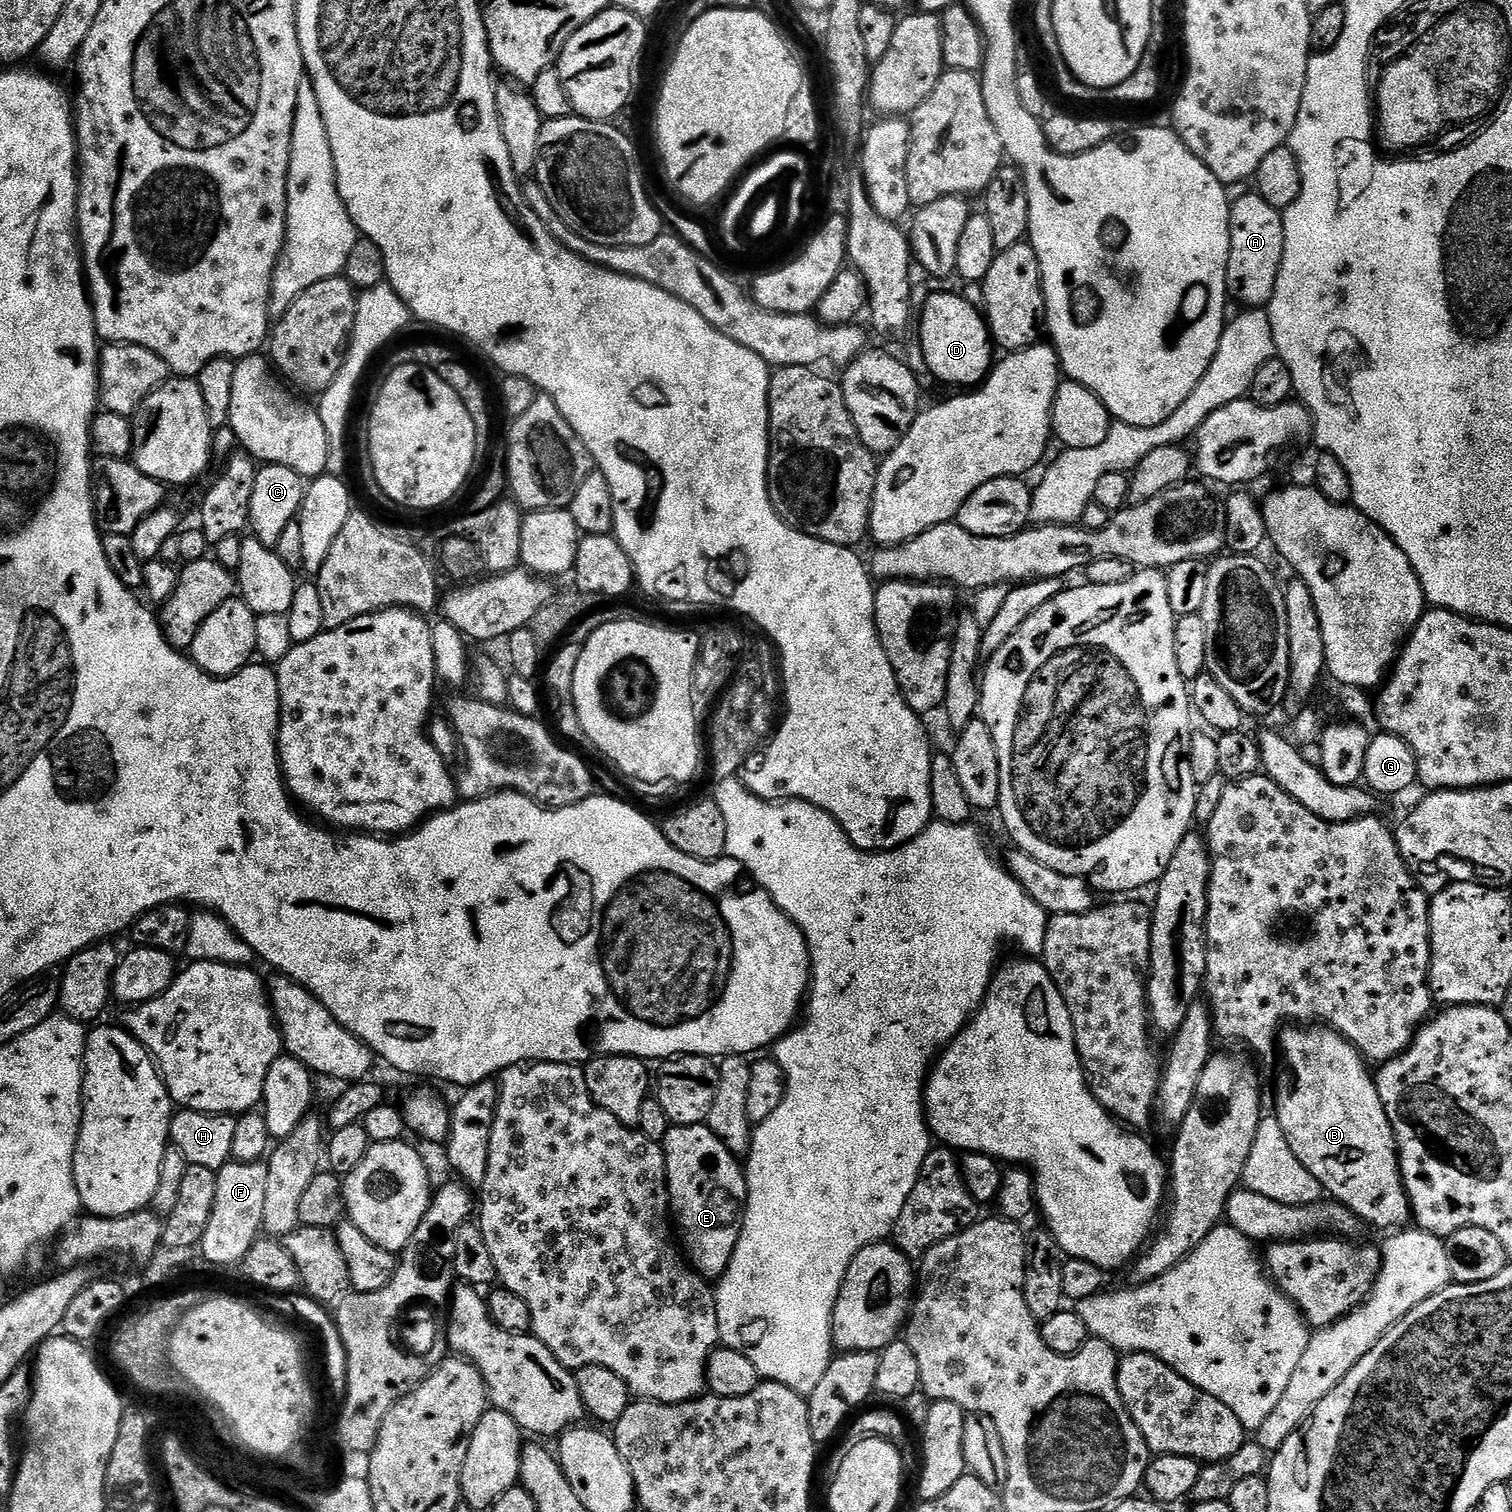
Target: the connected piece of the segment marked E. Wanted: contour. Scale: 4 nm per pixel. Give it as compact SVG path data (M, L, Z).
M704 1124L669 1127L662 1147L668 1175L668 1202L682 1251L697 1274L715 1282L730 1266L744 1225L744 1206L748 1203L745 1169Z

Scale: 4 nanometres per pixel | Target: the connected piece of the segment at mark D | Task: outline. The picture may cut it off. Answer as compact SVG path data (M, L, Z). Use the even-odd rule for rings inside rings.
M934 292L926 301L921 314L921 346L925 351L925 364L941 385L979 385L994 367L994 341L985 317L977 305L975 308L966 299L952 292Z

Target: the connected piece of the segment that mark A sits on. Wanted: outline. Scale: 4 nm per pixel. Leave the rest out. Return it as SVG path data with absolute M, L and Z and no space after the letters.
M1255 190L1231 203L1228 291L1231 299L1249 309L1263 309L1274 294L1284 249L1284 218L1281 209L1270 206Z

